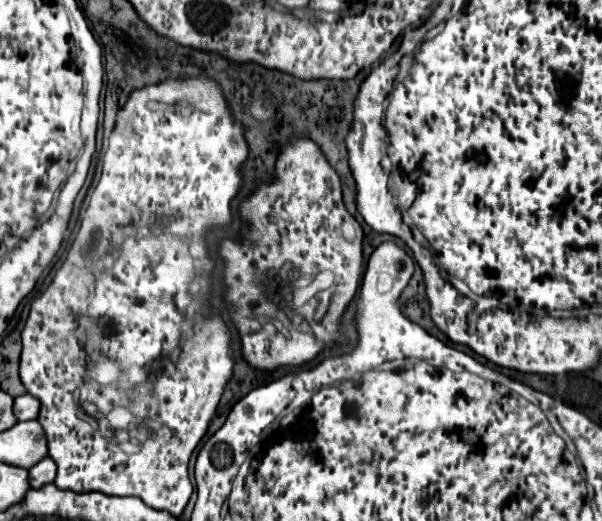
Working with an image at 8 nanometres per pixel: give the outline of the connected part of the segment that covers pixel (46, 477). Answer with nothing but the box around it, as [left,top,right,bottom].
[28,457,56,489]

